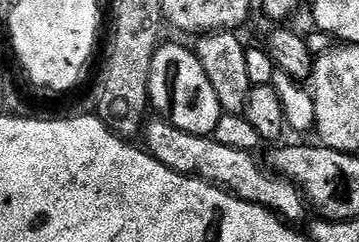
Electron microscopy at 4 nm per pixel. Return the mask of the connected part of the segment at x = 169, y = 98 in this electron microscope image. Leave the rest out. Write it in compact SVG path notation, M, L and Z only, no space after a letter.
M165 42L156 48L150 65L150 89L148 98L155 114L166 117L178 129L195 135L211 136L218 117L222 114L218 97L206 77L206 69L198 61L195 50Z

